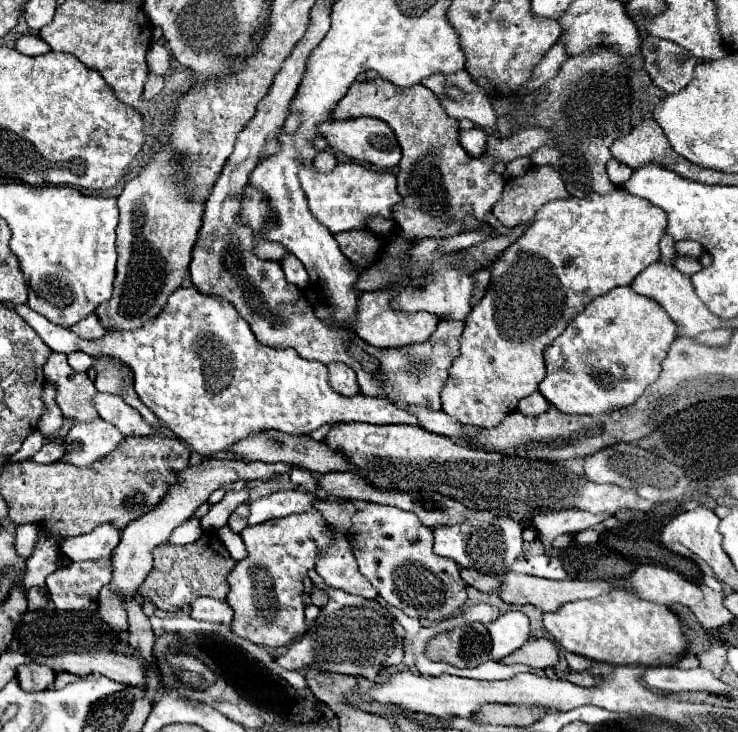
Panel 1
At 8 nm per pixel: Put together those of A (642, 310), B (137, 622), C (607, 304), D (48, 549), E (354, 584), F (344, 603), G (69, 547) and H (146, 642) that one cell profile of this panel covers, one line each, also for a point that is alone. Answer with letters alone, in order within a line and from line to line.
A C
B H
D
E
F
G

